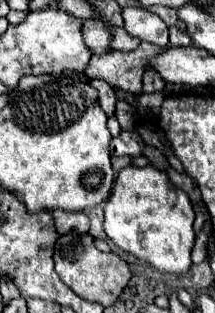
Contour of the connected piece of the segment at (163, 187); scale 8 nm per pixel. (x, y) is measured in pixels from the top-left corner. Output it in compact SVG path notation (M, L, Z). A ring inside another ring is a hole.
M126 166L114 180L112 192L104 208L104 230L108 238L124 252L146 260L160 272L188 272L192 266L194 248L194 210L190 198L182 194L168 178L166 172L154 166Z

